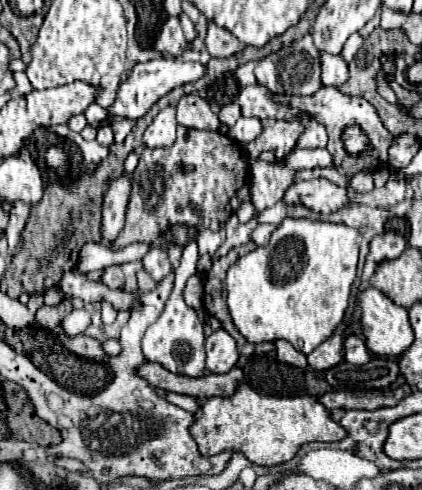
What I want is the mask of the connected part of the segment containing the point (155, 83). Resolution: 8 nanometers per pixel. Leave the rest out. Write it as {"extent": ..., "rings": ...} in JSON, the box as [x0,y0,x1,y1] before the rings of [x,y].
{"extent":[109,58,207,118],"rings":[[[155,58],[143,64],[135,64],[135,68],[127,74],[127,78],[121,82],[119,90],[117,90],[117,98],[113,102],[113,106],[109,108],[109,116],[125,116],[125,118],[141,118],[149,112],[149,108],[167,92],[171,92],[177,86],[183,86],[187,82],[193,82],[197,78],[201,78],[207,72],[205,64],[199,62],[183,62],[183,60],[175,60],[175,58]]]}

